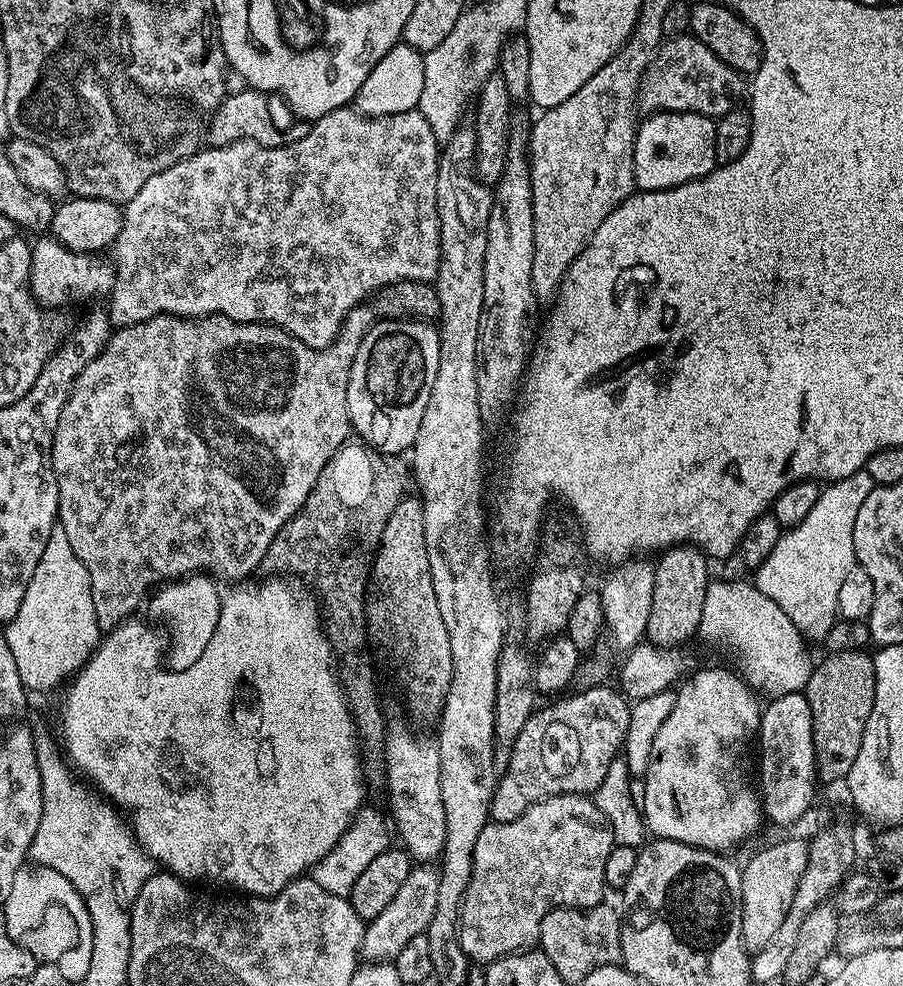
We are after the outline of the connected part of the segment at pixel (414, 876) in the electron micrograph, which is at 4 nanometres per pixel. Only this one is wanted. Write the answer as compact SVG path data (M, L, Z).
M424 862L413 867L411 874L402 882L402 890L394 894L390 906L378 914L378 918L367 921L361 957L368 962L392 962L396 955L413 939L425 935L434 918L434 910L438 910L438 884L440 873L431 863Z

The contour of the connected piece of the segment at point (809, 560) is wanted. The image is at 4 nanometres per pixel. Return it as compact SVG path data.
M866 470L850 474L850 478L831 481L821 491L814 510L810 510L798 526L781 531L778 546L774 546L770 558L755 569L756 588L773 599L809 641L823 641L838 622L838 590L842 590L846 574L857 567L854 520L873 486Z

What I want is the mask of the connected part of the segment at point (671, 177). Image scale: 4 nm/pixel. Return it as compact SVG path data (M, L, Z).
M653 112L639 121L634 142L634 174L641 192L666 190L694 182L718 166L714 138L716 120L697 112Z

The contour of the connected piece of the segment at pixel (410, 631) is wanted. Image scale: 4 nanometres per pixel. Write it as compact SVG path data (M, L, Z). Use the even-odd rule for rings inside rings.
M405 498L394 506L394 514L386 518L380 545L374 549L376 566L371 567L376 578L376 598L367 605L369 629L386 644L392 656L400 660L400 672L404 675L404 688L408 691L408 708L418 719L435 721L444 709L444 699L452 677L450 634L446 634L446 622L438 610L438 598L434 598L434 582L430 582L430 558L426 554L426 526L424 506L419 499Z

